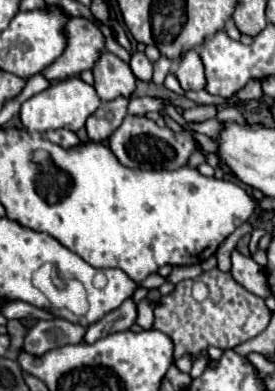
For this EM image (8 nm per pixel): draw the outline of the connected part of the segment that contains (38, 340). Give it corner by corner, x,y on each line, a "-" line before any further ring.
41,319
27,331
23,341
23,351
35,357
41,357
51,349
63,347
69,343
81,343
85,337
85,331
87,331
85,327
73,325
65,319

